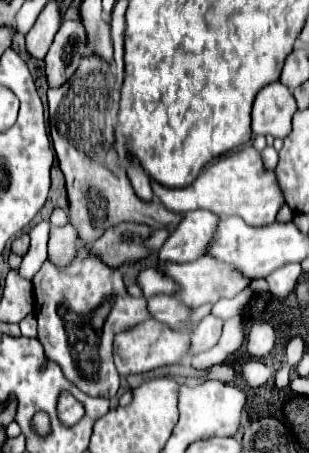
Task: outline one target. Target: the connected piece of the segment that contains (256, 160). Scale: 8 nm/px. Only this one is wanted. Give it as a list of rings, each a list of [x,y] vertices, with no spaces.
[[[252,143],[244,145],[236,153],[212,161],[188,187],[168,189],[158,183],[152,183],[152,191],[170,211],[188,213],[194,209],[208,209],[218,217],[230,217],[230,215],[242,217],[252,227],[262,227],[276,221],[276,215],[284,205],[284,195],[280,191],[280,185],[276,183],[276,173],[264,167],[260,151],[256,151]]]

